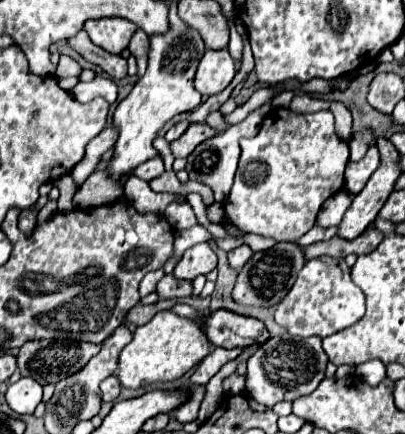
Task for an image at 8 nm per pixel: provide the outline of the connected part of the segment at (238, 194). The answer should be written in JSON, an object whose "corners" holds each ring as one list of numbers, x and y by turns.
{"corners":[[279,107,265,117,255,137,241,139,239,143,241,143,239,169,235,173,235,183,227,197,227,203,223,205,227,219,245,233,295,243,315,225,315,217,321,205,345,185,343,171,349,163,349,145,337,137,333,115,325,111,293,113,291,109]]}

